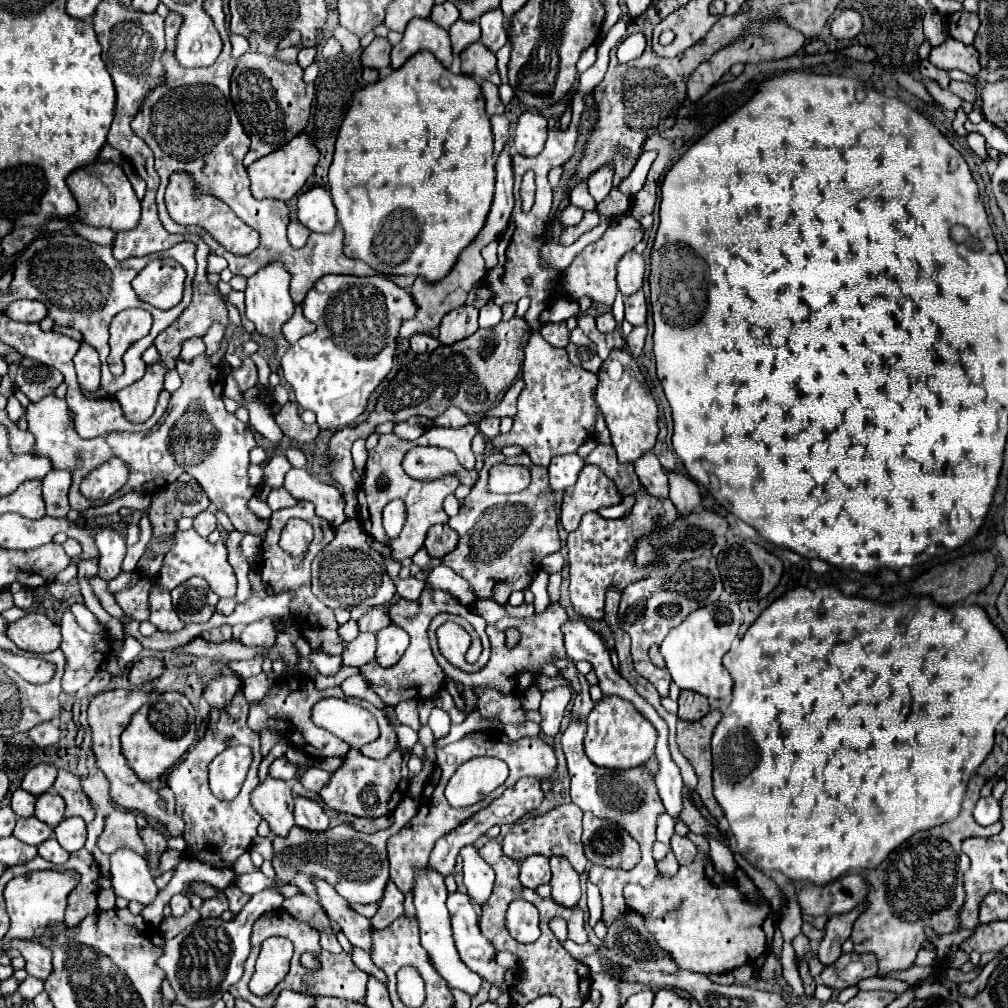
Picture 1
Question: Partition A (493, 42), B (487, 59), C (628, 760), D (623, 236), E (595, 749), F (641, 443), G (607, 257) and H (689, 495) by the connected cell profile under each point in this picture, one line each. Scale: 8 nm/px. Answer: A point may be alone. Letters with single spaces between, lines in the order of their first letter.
A
B
C E
D G
F
H

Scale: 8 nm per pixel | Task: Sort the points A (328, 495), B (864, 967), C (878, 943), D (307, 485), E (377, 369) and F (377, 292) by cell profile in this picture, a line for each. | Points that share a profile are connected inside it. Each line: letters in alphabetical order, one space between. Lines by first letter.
A D
B
C
E F

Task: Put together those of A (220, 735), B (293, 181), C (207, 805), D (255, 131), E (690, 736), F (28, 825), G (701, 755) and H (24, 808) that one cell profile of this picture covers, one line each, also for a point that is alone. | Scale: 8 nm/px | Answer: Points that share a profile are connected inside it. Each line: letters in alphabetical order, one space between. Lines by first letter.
A C
B
D
E G
F
H

